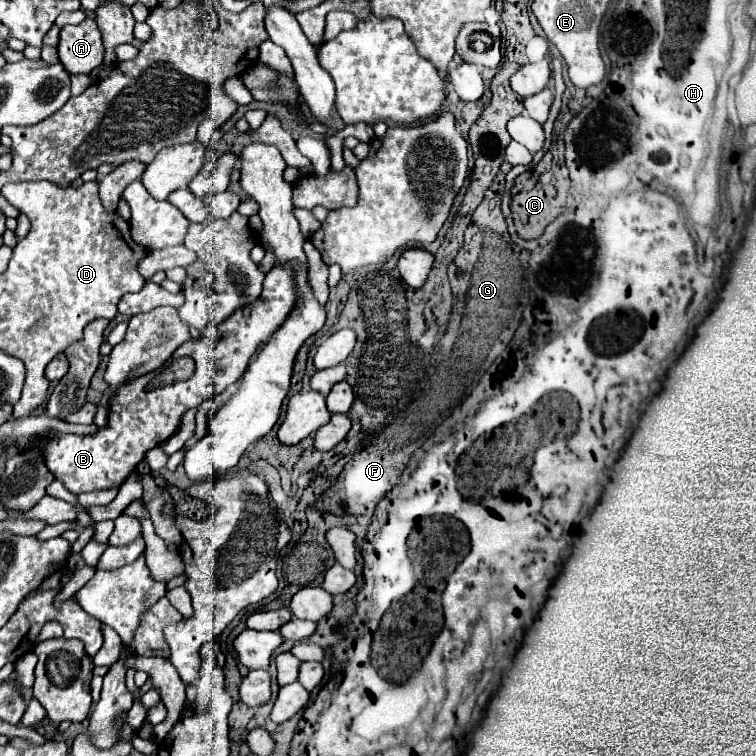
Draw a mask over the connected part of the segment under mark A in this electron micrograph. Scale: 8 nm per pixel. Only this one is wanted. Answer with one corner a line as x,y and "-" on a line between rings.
86,18
78,26
60,30
58,56
68,74
90,74
104,62
104,42
96,20

